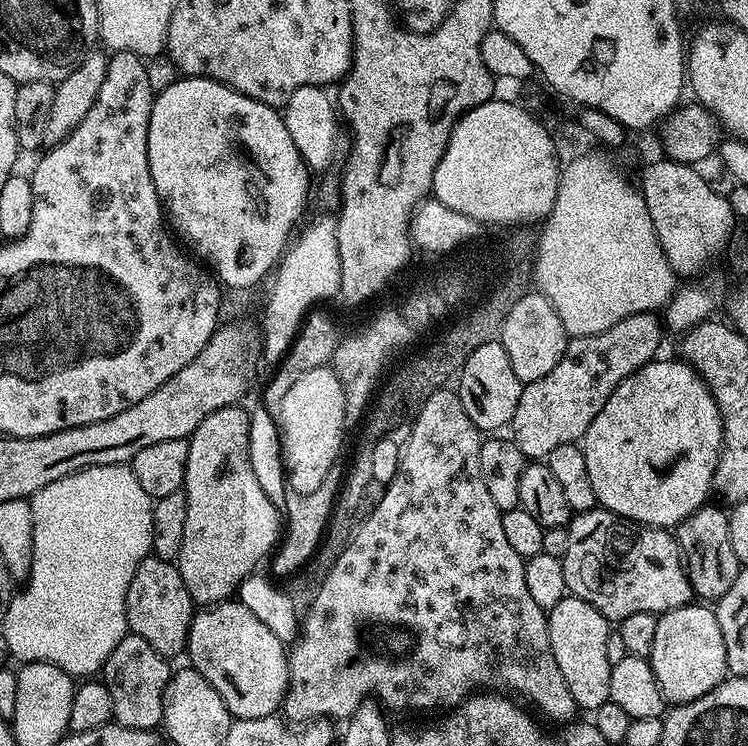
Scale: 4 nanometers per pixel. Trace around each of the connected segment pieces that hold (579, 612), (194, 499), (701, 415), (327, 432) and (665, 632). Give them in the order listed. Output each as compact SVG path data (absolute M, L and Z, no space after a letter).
M574 595L565 596L558 606L547 613L550 650L554 650L554 662L574 694L577 709L594 710L608 700L610 694L610 670L613 664L606 658L606 638L610 631L609 621L590 602L580 600Z
M233 406L223 408L222 410L214 410L214 414L210 414L210 418L202 418L202 422L193 430L192 435L187 439L188 457L186 458L186 478L184 479L182 489L186 494L186 530L182 534L182 550L176 555L174 563L176 569L182 574L182 582L186 582L186 590L190 594L193 605L196 606L221 604L222 601L235 597L241 582L247 576L251 576L257 571L256 563L264 555L267 557L277 547L278 541L282 536L281 513L276 512L270 502L270 498L266 498L266 494L262 491L262 485L258 483L258 478L254 475L254 466L250 466L250 422L248 421L248 412L242 409L243 407Z
M675 359L651 360L622 381L582 441L597 505L625 520L669 530L704 507L724 447L724 423L708 384L691 364Z
M331 367L310 369L302 373L289 387L278 409L280 426L280 446L284 454L284 471L288 487L295 495L310 494L322 486L330 468L338 463L340 443L344 440L346 427L344 423L344 396L342 382Z
M693 602L663 613L658 619L658 631L654 633L654 650L650 659L654 678L669 705L694 702L694 698L702 698L702 694L714 690L714 686L721 684L729 675L726 642L722 642L722 630L718 630L718 618L715 611L703 603Z

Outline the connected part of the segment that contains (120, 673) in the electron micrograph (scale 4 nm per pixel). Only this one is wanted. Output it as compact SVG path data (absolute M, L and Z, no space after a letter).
M124 636L118 646L110 654L102 669L102 682L110 690L112 703L112 720L122 726L132 726L134 730L153 730L161 727L164 715L162 714L162 698L168 685L170 675L169 661L146 638Z

